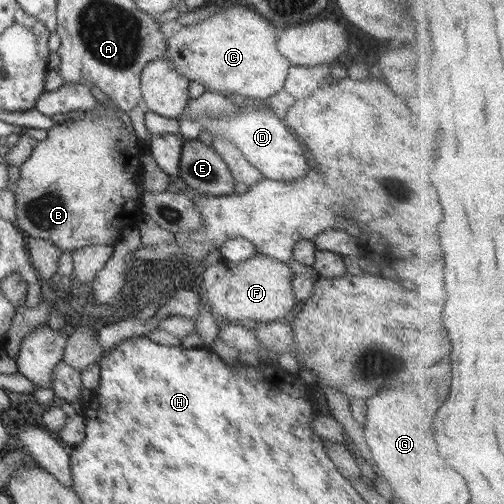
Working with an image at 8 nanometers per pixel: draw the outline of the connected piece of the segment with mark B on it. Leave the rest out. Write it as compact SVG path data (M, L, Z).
M98 103L93 109L88 109L86 112L73 116L72 120L63 125L50 128L47 132L48 136L38 141L29 159L20 167L21 175L20 179L18 179L18 187L14 192L16 197L16 226L24 232L24 235L47 240L62 249L63 252L73 253L79 248L94 245L115 246L125 230L138 226L139 222L144 218L144 214L141 212L139 196L139 184L143 182L144 177L139 140L134 134L130 134L130 130L126 128L124 122L117 117L114 107L102 103Z

